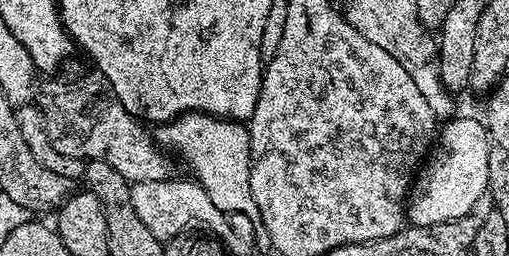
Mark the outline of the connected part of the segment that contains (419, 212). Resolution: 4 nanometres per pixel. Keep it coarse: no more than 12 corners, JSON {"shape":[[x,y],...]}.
{"shape":[[440,125],[408,223],[463,218],[488,191],[489,129]]}

